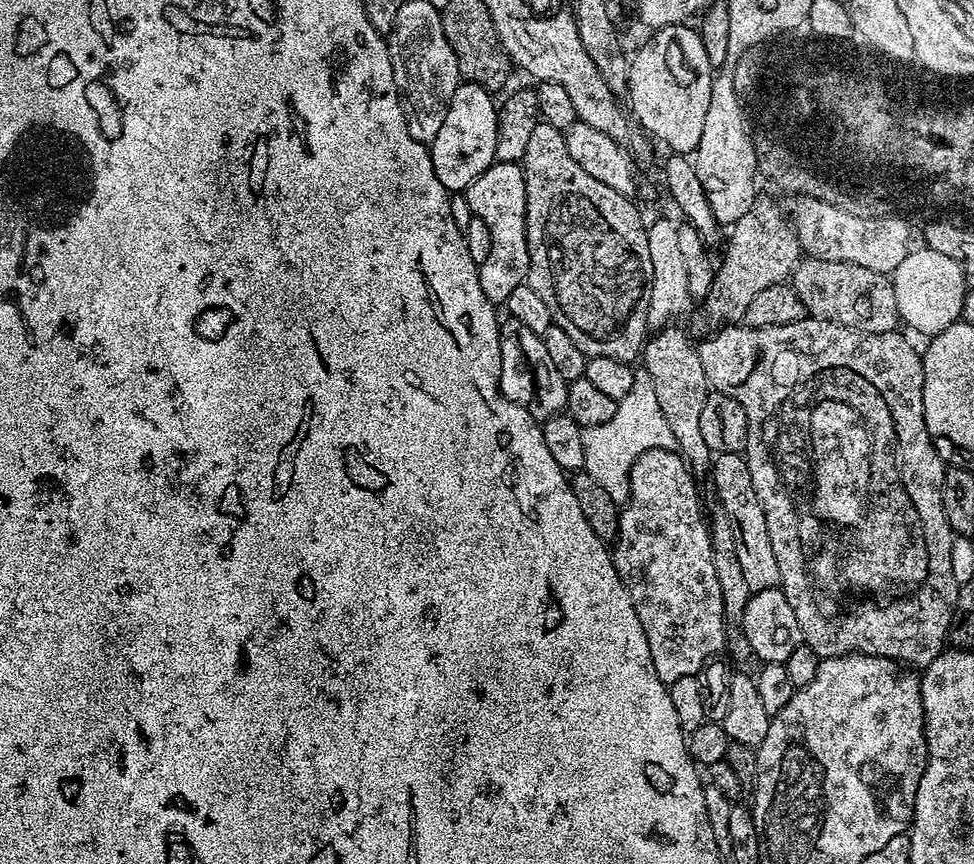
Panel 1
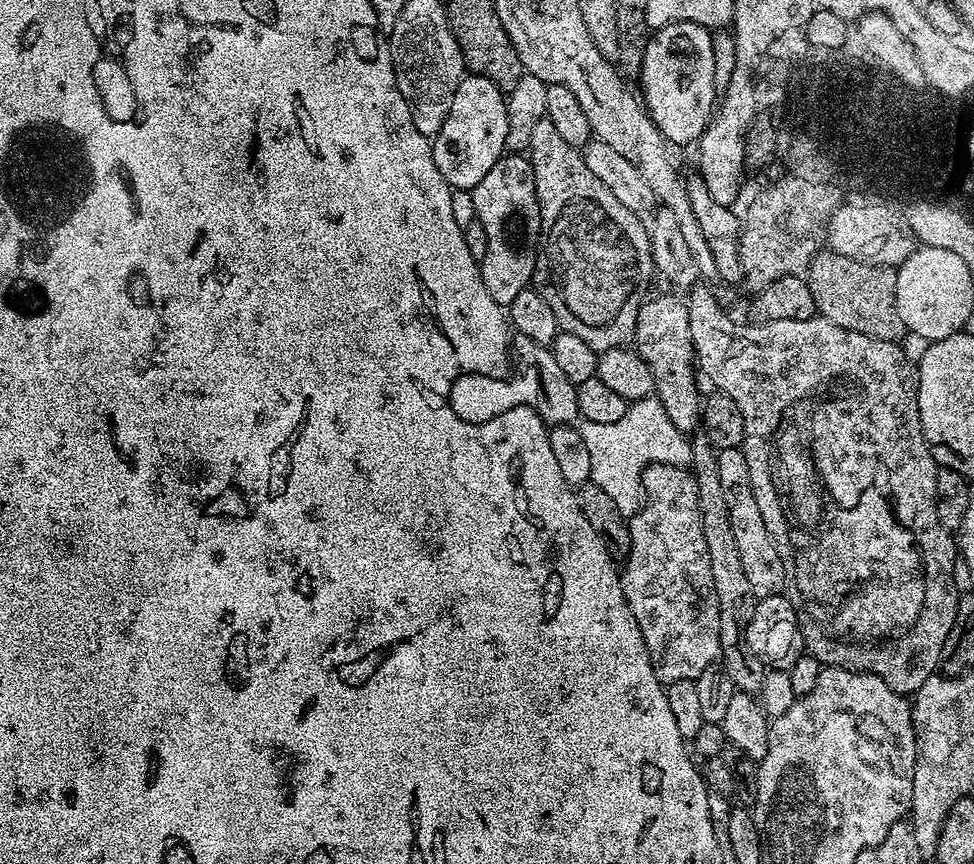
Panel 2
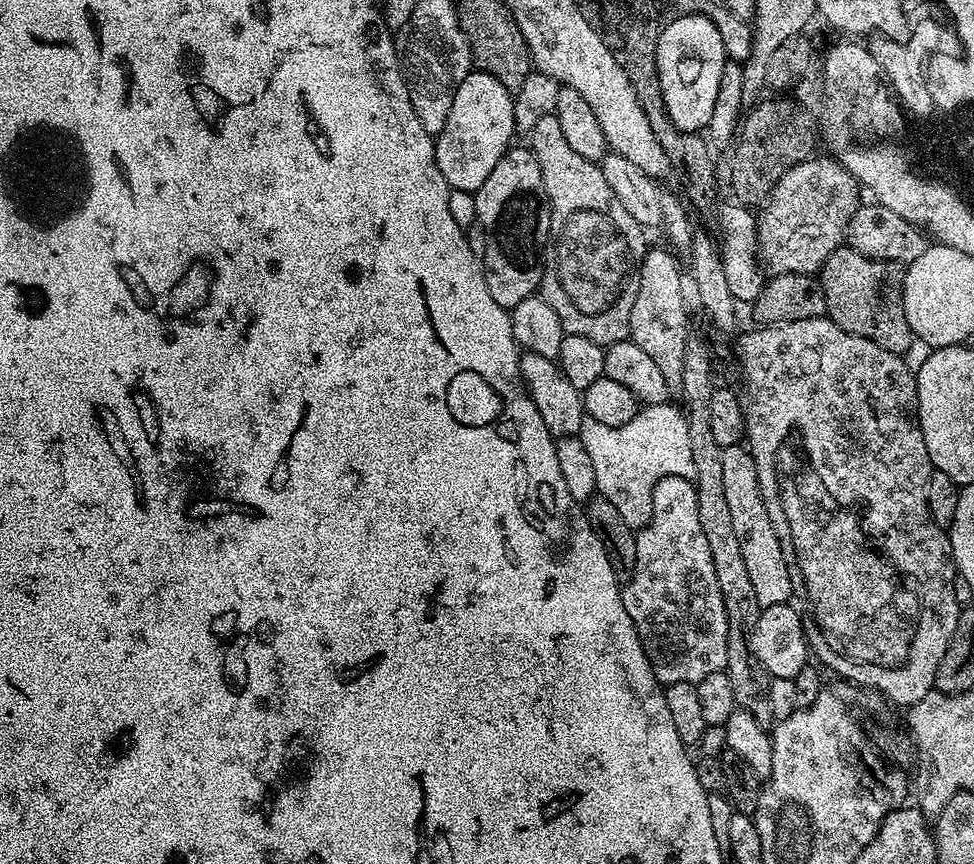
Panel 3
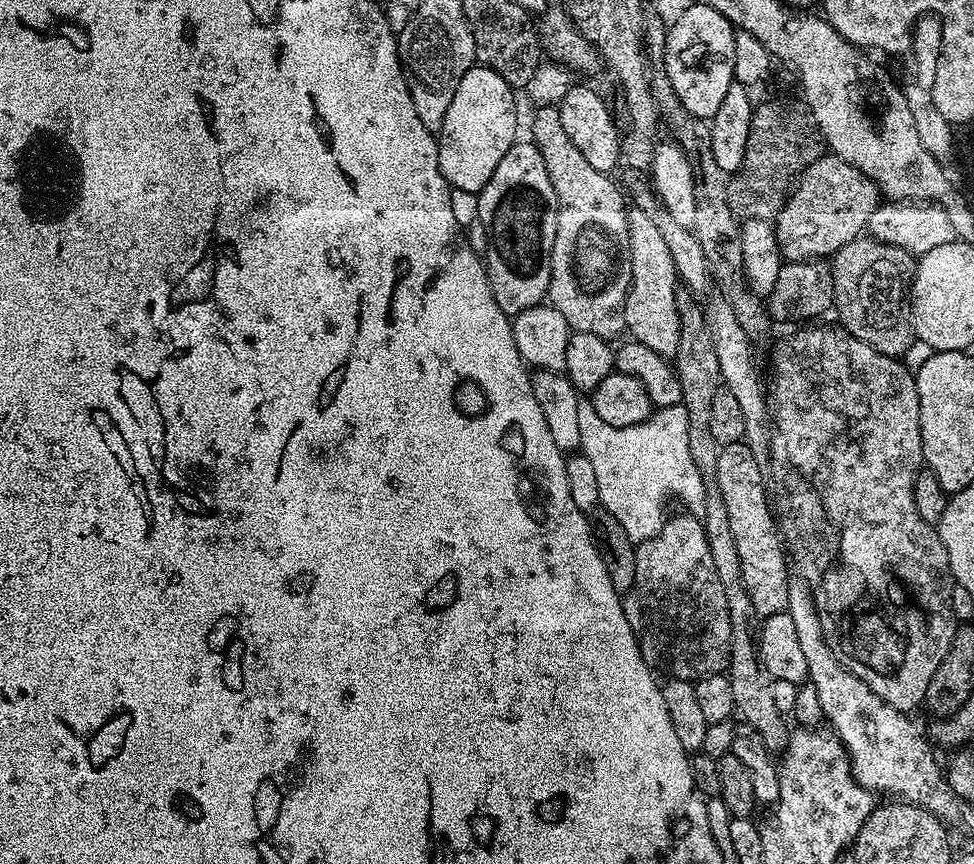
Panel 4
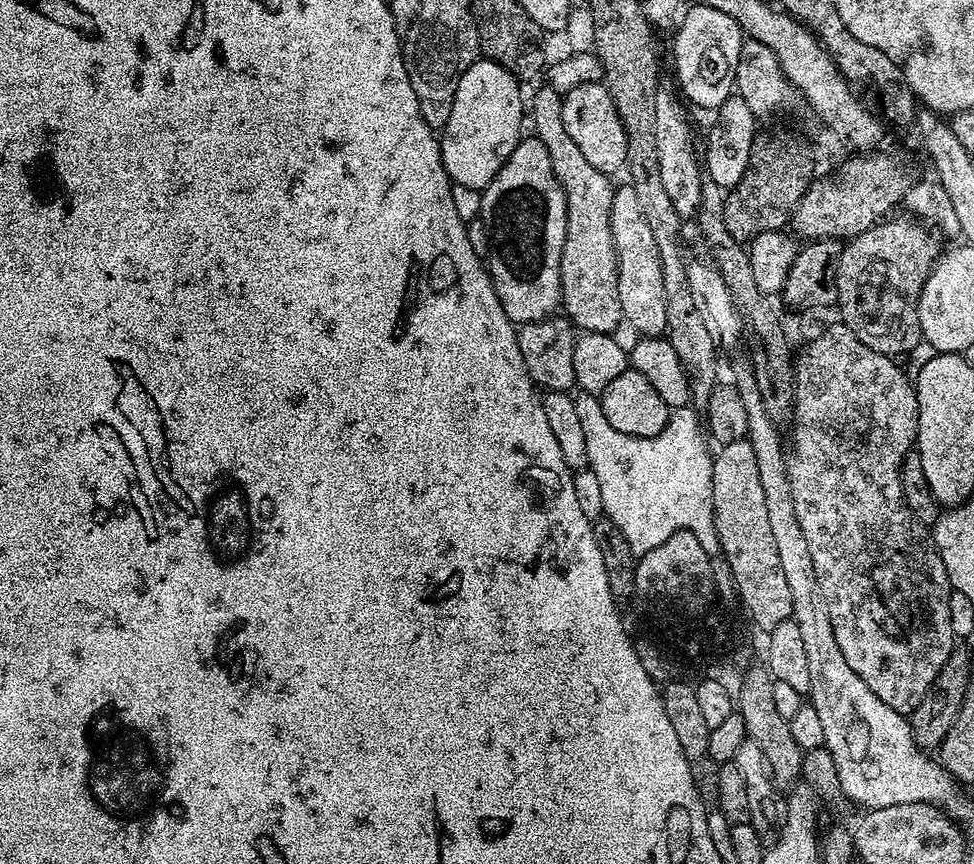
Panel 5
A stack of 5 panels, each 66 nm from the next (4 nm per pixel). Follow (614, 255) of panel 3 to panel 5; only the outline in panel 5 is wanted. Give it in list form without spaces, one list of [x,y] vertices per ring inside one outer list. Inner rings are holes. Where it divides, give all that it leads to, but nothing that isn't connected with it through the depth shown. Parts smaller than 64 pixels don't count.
[[[541,86],[533,96],[530,96],[530,120],[536,123],[534,135],[546,146],[546,154],[550,154],[550,166],[554,166],[554,174],[564,191],[566,198],[566,242],[562,246],[562,262],[560,263],[560,299],[567,319],[571,320],[577,329],[584,332],[615,333],[616,327],[621,327],[620,303],[618,302],[618,266],[620,260],[616,256],[616,243],[610,226],[610,202],[614,191],[609,173],[594,170],[582,150],[574,143],[574,138],[566,134],[566,122],[562,122],[562,106],[564,98],[553,88]]]

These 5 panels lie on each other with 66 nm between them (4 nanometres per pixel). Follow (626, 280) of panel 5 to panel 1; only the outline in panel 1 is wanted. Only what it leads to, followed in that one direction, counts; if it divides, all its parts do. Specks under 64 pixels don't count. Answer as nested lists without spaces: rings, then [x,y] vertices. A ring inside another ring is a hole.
[[[680,326],[663,328],[661,332],[655,333],[645,343],[642,349],[642,367],[650,374],[650,383],[654,386],[654,395],[658,397],[658,406],[676,439],[675,451],[683,456],[693,473],[701,474],[700,472],[704,472],[704,474],[708,474],[712,471],[714,459],[710,446],[706,446],[706,441],[702,439],[702,406],[710,391],[708,379],[706,378],[706,370],[702,370],[702,358],[697,345],[695,343],[692,345],[691,338],[682,329],[676,327]]]

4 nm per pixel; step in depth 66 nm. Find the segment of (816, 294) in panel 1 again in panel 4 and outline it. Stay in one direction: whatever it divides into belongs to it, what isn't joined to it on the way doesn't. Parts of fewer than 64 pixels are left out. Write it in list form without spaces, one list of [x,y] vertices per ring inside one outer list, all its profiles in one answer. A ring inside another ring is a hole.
[[[861,238],[842,246],[830,257],[834,312],[840,315],[839,323],[854,338],[874,346],[874,350],[904,358],[914,345],[910,297],[916,266],[917,261],[906,250],[873,238]]]

